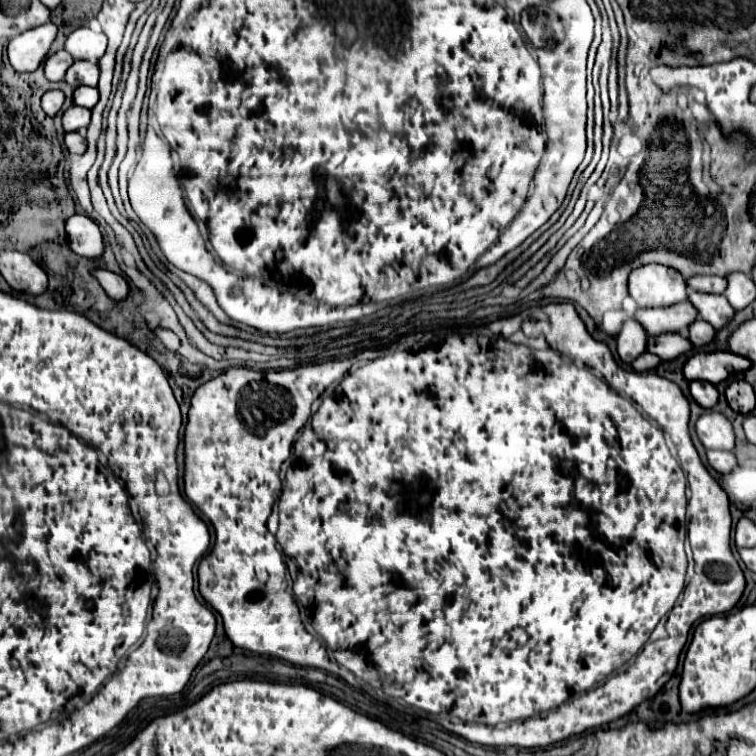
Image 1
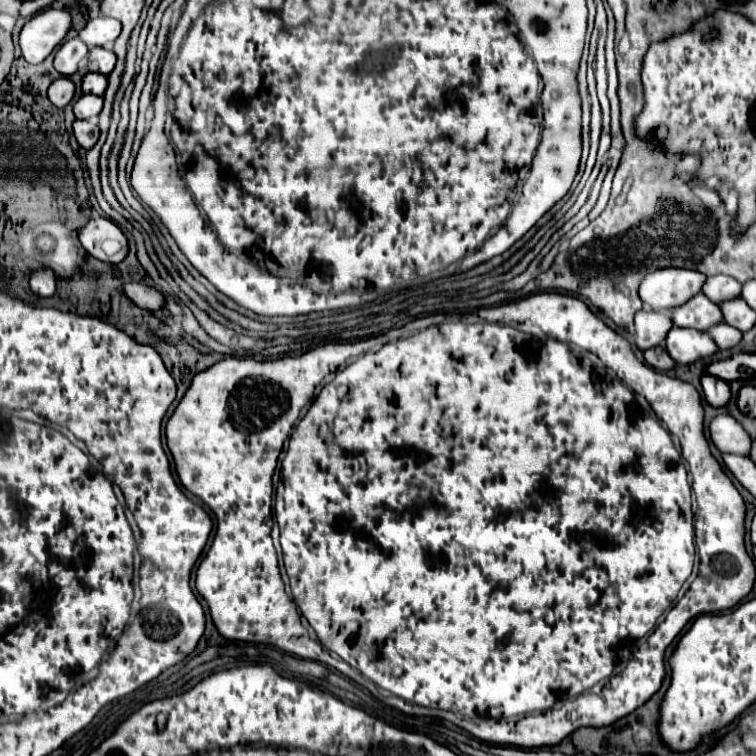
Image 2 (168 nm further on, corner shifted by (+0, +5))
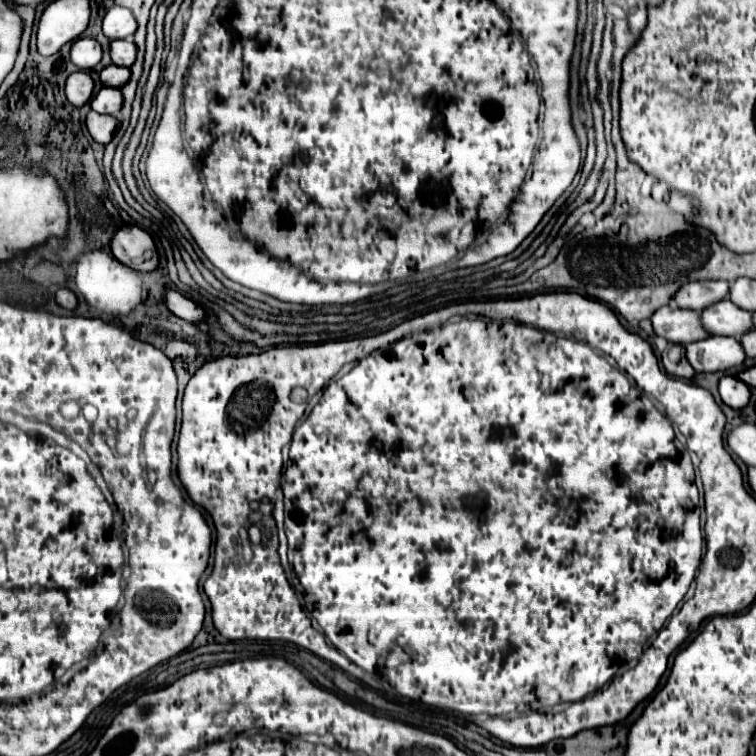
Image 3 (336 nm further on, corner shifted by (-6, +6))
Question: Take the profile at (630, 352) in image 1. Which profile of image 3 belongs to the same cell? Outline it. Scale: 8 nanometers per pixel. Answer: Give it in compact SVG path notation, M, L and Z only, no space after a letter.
M661 307L651 317L655 335L665 337L671 343L693 343L703 337L709 337L707 329L699 325L699 311L679 309L679 307Z

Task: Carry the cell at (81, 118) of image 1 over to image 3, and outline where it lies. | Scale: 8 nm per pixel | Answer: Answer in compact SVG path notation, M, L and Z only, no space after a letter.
M103 87L97 97L91 101L91 107L97 113L107 113L107 115L117 115L123 107L123 93L119 87Z

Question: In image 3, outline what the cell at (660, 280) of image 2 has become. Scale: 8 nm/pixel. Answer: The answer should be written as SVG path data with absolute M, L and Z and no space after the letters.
M691 281L677 291L675 303L683 309L703 311L707 309L707 305L725 299L727 289L729 289L727 281Z

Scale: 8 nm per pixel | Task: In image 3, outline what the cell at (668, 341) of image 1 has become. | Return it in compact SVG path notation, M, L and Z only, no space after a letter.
M713 335L687 345L687 359L697 373L715 373L739 367L745 361L743 345L737 337Z

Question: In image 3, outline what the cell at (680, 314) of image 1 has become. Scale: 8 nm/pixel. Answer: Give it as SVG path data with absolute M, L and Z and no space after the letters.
M723 299L723 301L707 307L701 313L701 321L713 335L739 337L739 333L747 333L747 329L753 329L751 311L743 311L743 309L735 307L729 299Z

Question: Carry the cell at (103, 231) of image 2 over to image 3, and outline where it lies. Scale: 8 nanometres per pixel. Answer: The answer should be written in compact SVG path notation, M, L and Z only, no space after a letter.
M123 225L111 237L109 247L123 265L135 271L155 271L159 267L159 253L153 237L137 225Z

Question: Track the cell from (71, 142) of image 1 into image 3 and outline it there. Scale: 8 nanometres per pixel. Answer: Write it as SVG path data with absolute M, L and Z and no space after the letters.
M89 111L89 115L87 115L87 129L89 129L91 137L97 143L107 145L113 139L115 127L117 127L117 119L113 115L101 115L101 113Z

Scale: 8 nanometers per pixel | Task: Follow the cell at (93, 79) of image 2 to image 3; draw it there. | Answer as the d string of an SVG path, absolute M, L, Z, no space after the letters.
M109 65L101 71L101 83L109 87L123 87L131 77L129 67L119 67L119 65Z

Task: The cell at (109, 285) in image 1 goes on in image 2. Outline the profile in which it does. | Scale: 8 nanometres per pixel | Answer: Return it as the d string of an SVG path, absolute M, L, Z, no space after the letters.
M127 282L123 286L123 292L125 296L135 302L137 306L141 308L147 308L147 310L159 310L163 306L163 294L159 294L155 288L151 286L145 286L145 284L139 284L139 282Z

